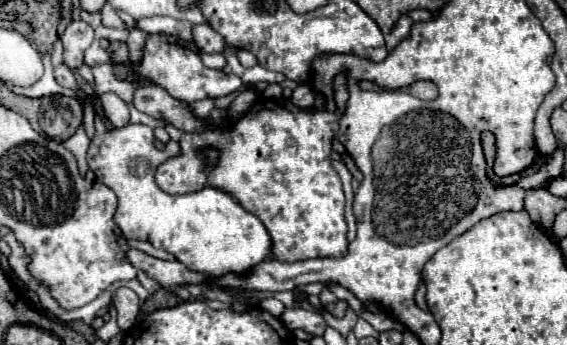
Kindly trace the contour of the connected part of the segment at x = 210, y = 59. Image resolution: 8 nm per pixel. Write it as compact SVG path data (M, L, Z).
M201 54L201 58L203 58L205 66L209 66L209 68L217 68L217 70L223 70L225 64L227 64L227 60L225 60L223 54Z

